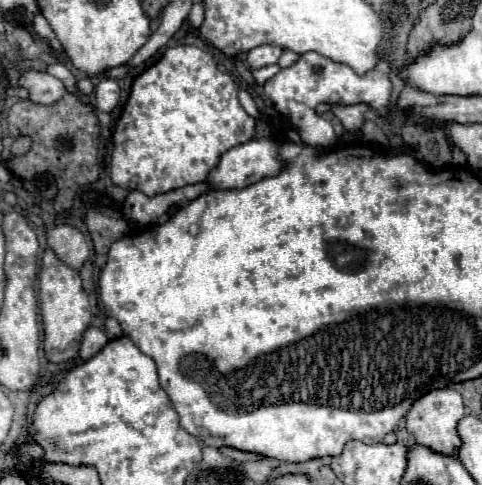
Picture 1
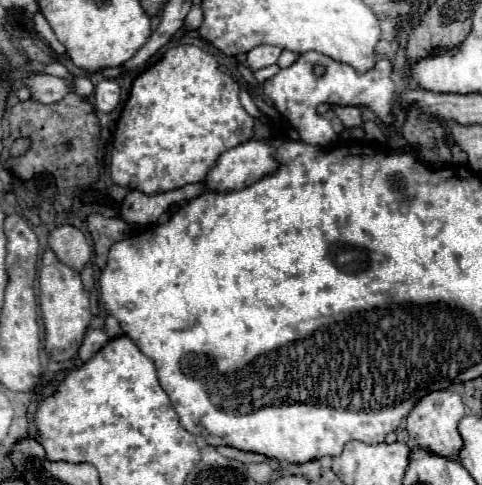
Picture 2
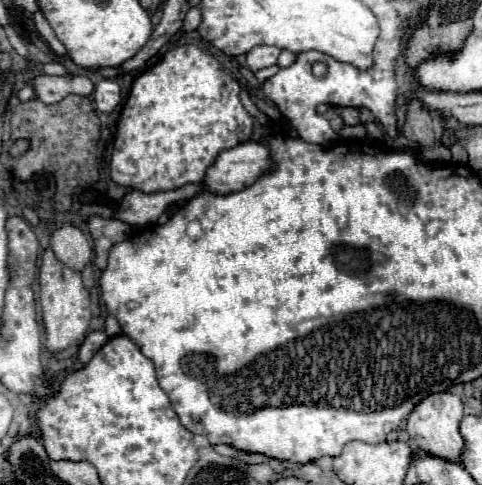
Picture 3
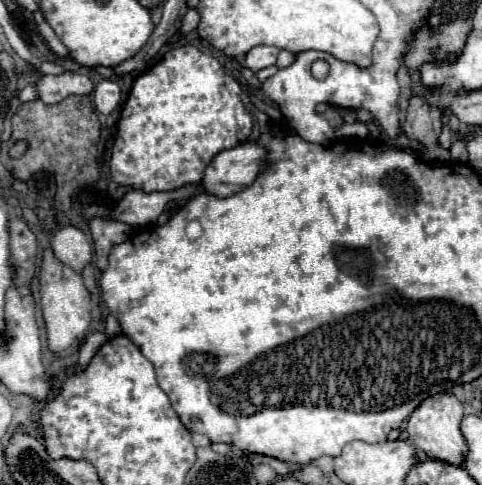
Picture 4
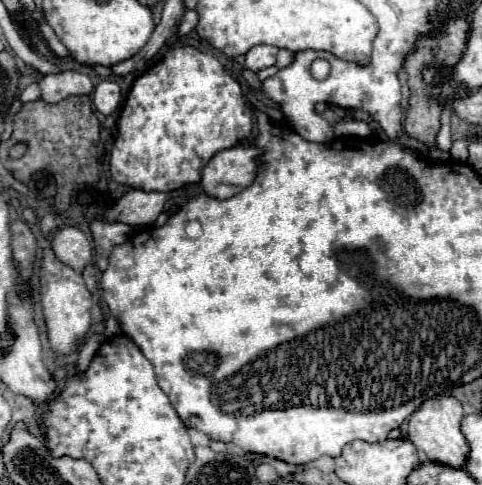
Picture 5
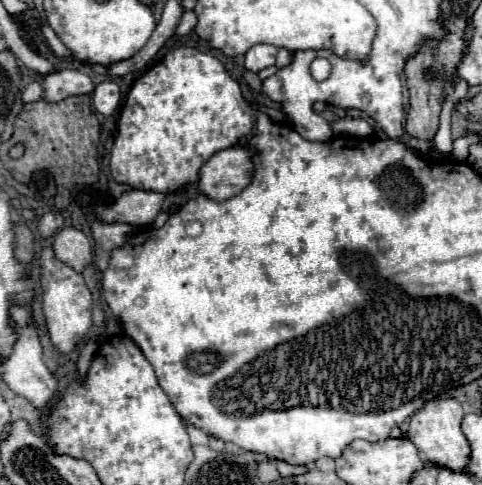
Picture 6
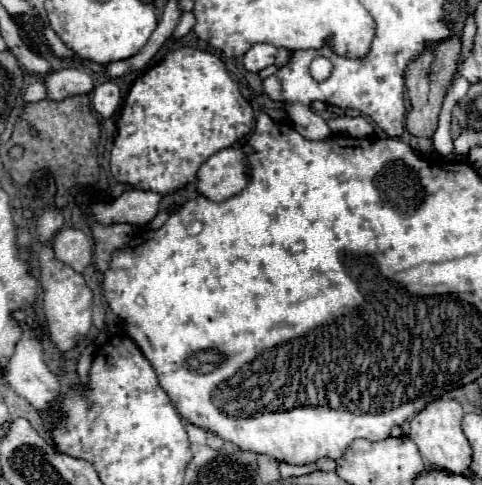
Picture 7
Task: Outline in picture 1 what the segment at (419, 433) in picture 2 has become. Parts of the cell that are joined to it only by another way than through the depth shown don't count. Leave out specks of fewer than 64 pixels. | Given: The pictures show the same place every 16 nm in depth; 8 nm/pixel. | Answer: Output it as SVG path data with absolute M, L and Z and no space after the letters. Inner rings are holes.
M452 388L432 390L426 396L422 396L418 402L414 402L414 406L406 416L406 430L412 436L410 442L432 448L434 452L440 452L440 454L456 456L458 448L462 446L462 440L456 432L456 426L462 420L462 416L464 416L464 404L462 404L462 396L456 390Z

